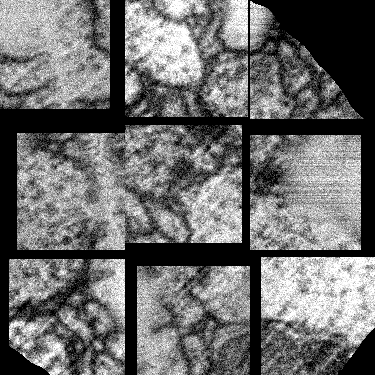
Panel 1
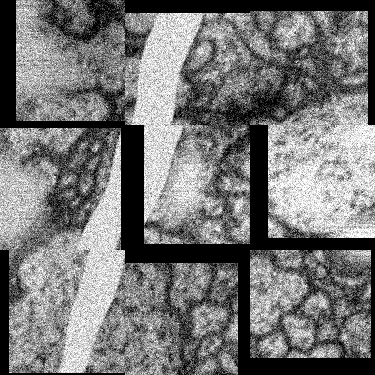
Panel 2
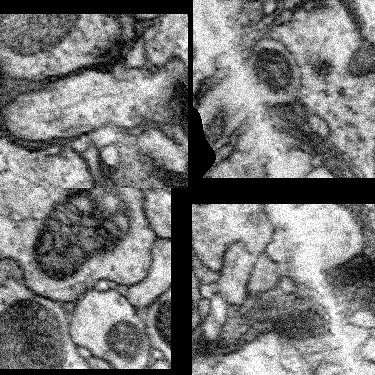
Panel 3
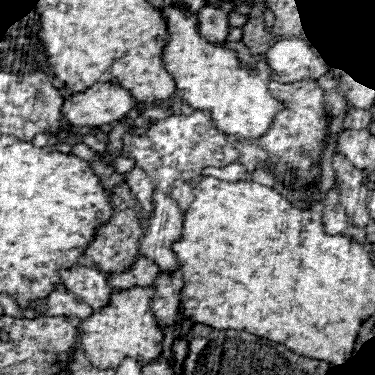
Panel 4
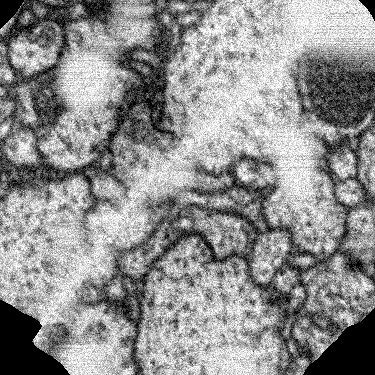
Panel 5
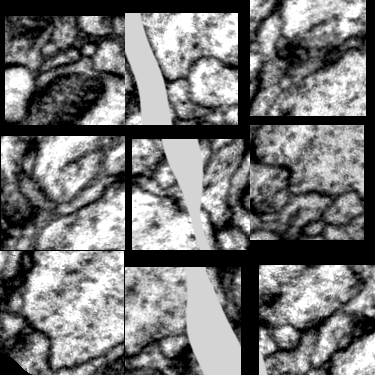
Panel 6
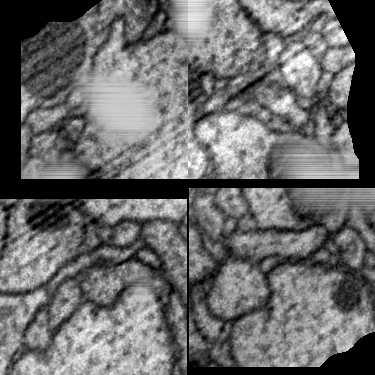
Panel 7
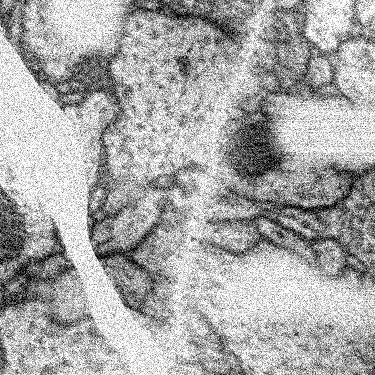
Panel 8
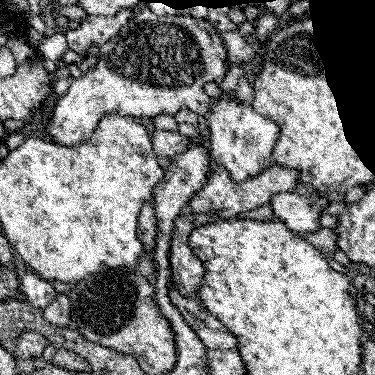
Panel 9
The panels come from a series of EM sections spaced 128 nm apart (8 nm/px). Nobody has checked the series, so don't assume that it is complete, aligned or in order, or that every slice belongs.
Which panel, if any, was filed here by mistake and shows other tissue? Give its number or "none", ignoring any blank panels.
3

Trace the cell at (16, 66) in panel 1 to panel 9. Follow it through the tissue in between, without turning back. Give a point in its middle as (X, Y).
(242, 140)

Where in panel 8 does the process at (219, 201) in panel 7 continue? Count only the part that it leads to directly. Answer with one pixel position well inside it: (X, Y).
(98, 198)

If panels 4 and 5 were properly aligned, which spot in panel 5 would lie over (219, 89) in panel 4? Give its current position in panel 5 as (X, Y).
(77, 124)

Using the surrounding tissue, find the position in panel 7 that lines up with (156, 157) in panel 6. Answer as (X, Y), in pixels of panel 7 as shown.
(219, 212)

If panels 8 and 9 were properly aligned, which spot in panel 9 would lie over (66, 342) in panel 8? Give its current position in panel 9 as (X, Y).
(290, 132)

